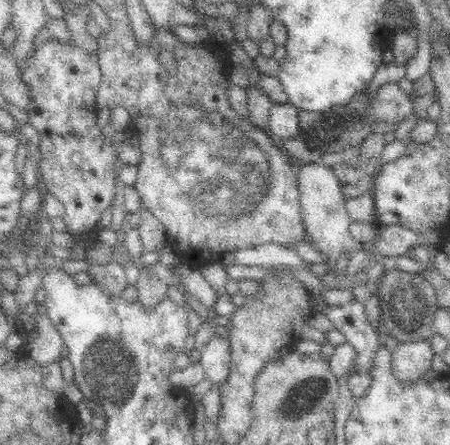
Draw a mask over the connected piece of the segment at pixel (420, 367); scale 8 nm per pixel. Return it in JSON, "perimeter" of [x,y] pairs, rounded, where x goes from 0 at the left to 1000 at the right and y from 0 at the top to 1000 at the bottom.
{"perimeter":[[[958,764],[887,769],[871,787],[869,827],[887,856],[918,856],[960,829]]]}

